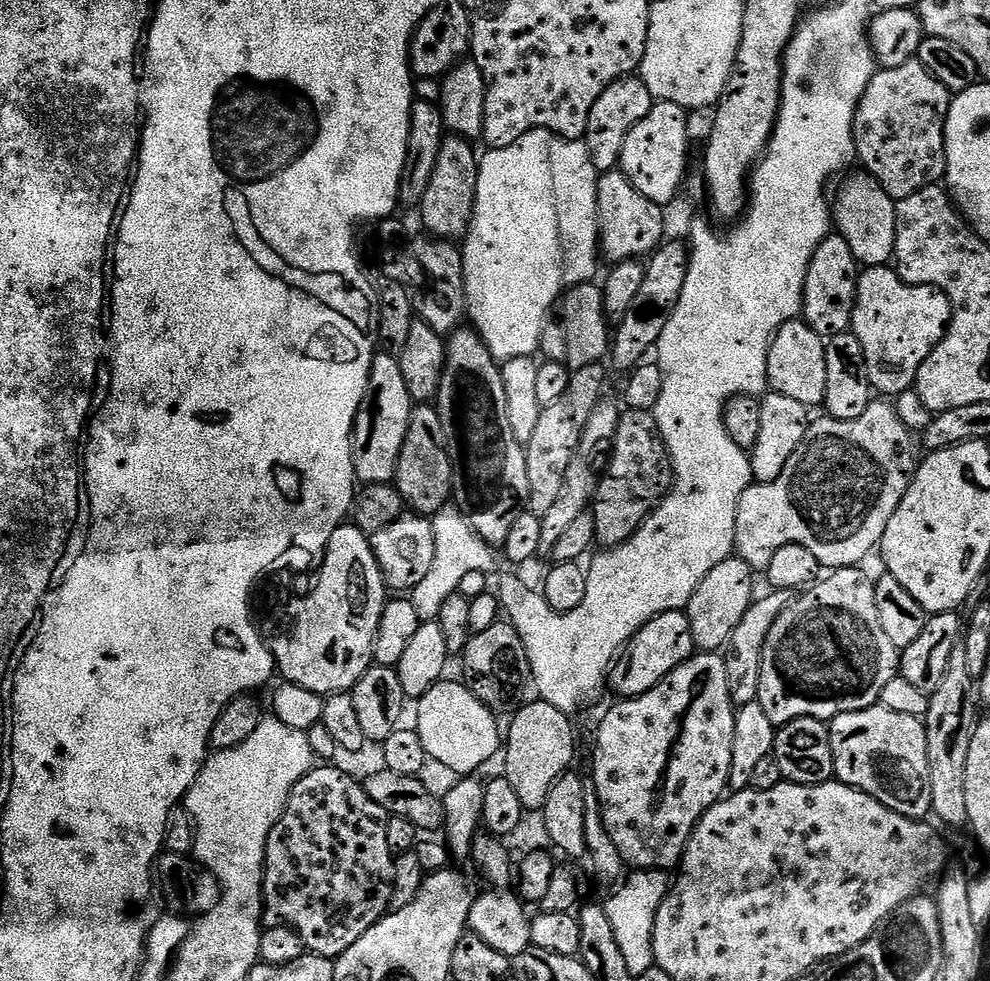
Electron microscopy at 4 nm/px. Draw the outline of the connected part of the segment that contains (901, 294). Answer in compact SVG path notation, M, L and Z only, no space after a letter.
M868 266L861 271L860 279L856 281L856 301L854 302L854 314L852 315L852 327L850 329L862 342L862 354L866 358L866 370L872 383L873 389L877 393L885 392L888 396L900 396L904 391L911 389L918 378L918 370L926 358L930 358L932 351L938 346L941 338L948 333L948 323L952 320L952 304L948 300L948 295L942 289L931 284L917 284L915 286L908 283L907 279L895 267L892 266Z

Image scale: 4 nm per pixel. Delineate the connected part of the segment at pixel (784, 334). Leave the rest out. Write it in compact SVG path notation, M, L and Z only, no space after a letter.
M797 318L786 322L776 332L772 345L768 351L768 386L769 389L786 398L794 398L794 402L802 402L810 410L819 409L826 398L826 350L824 349L825 337L814 334L810 326L803 319Z

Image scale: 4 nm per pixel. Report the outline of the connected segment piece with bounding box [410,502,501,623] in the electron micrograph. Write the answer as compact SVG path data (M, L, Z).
M455 503L444 504L431 517L431 522L435 540L433 565L430 566L426 578L412 589L410 596L412 604L418 610L421 623L433 623L439 619L442 603L446 602L451 593L459 591L462 579L466 578L467 574L493 574L501 564L499 555L494 554L495 549L477 535Z

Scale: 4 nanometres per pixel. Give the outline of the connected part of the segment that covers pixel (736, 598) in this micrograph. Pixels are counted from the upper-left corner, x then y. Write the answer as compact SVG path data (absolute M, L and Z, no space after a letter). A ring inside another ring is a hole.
M733 554L727 560L718 562L718 566L714 566L714 570L710 570L706 578L702 578L698 590L694 590L694 594L688 599L686 611L690 618L690 630L701 653L719 653L727 645L730 634L734 634L734 626L742 622L742 614L746 614L753 602L752 576L754 569Z

